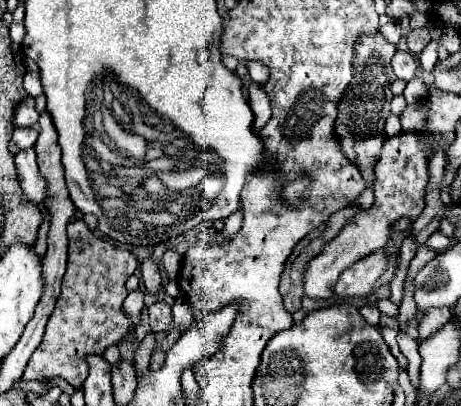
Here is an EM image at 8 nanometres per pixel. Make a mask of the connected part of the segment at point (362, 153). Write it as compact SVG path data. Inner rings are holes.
M381 32L375 34L361 34L357 44L355 44L355 56L353 56L353 80L347 86L341 102L337 104L339 108L339 118L335 122L335 136L339 138L343 152L347 160L351 160L359 170L365 180L365 186L373 186L375 174L373 166L379 160L379 150L381 144L385 142L385 120L391 114L389 102L393 98L391 94L391 82L397 80L391 68L391 58L395 54L395 46L389 44Z

